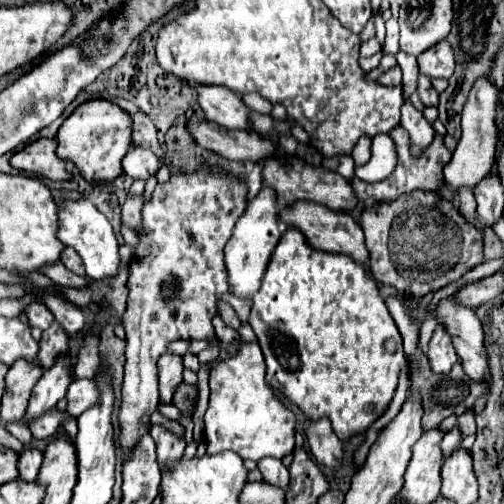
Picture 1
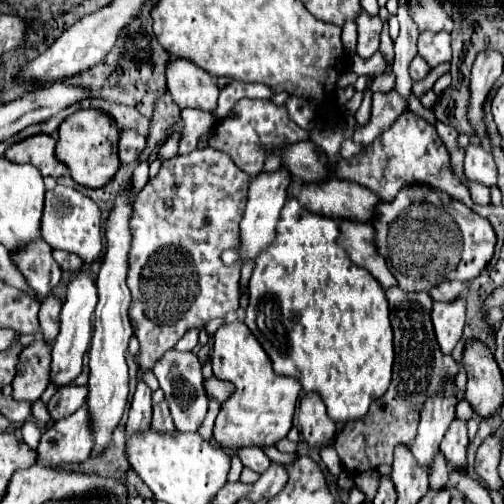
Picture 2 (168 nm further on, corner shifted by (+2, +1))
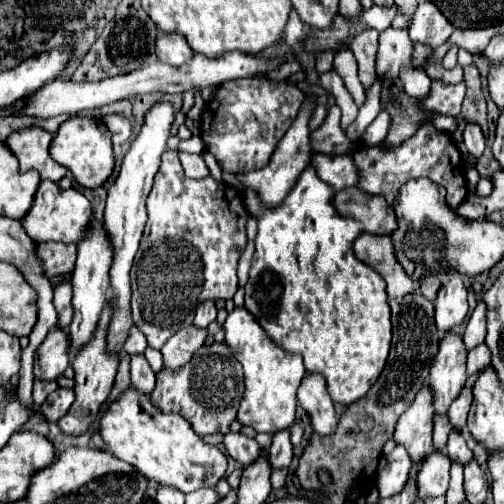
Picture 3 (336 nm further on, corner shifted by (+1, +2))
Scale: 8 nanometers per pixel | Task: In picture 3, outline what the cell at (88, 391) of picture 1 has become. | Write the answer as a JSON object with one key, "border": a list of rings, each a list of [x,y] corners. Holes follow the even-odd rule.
{"border":[[[57,388],[47,396],[47,400],[41,404],[41,412],[47,418],[47,422],[57,422],[67,414],[75,400],[75,392],[71,388]]]}

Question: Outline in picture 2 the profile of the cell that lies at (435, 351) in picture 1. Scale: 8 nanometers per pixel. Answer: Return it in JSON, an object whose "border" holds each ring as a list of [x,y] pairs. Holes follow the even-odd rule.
{"border":[[[458,299],[452,303],[434,303],[432,323],[436,331],[436,341],[444,355],[450,355],[456,343],[462,339],[466,301]]]}

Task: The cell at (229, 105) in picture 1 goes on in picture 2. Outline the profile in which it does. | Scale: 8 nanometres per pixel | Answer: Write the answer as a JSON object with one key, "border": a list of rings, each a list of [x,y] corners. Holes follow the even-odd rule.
{"border":[[[172,61],[166,69],[166,83],[174,103],[182,109],[192,107],[214,113],[218,107],[220,87],[212,75],[204,73],[204,69],[196,67],[192,61]]]}

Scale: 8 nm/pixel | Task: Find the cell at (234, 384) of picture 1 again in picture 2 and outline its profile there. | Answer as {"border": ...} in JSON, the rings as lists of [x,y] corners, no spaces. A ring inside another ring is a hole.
{"border":[[[240,323],[222,325],[214,333],[214,353],[212,353],[212,371],[222,381],[232,383],[236,389],[228,401],[222,403],[222,409],[214,425],[214,443],[218,447],[270,447],[288,435],[292,429],[292,417],[296,409],[296,399],[302,393],[298,379],[280,377],[272,371],[272,363],[250,329]]]}

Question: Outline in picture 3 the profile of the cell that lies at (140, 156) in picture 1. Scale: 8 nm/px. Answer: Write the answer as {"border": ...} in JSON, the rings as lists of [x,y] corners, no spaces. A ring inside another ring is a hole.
{"border":[[[107,114],[101,120],[109,128],[109,132],[113,136],[113,144],[123,144],[123,142],[127,142],[131,138],[133,128],[131,128],[131,122],[125,116],[121,116],[121,114]]]}

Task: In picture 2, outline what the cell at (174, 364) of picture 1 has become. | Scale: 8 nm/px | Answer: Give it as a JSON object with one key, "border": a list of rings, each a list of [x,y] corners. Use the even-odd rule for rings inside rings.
{"border":[[[190,329],[190,331],[174,345],[174,349],[184,353],[184,351],[192,351],[196,345],[198,345],[198,331],[196,331],[196,329]]]}

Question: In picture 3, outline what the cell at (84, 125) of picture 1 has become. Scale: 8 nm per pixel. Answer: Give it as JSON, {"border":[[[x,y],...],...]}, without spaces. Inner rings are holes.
{"border":[[[69,118],[65,120],[53,142],[51,142],[51,158],[65,166],[73,178],[85,186],[85,188],[97,188],[101,186],[113,172],[113,148],[111,148],[111,134],[107,130],[107,126],[101,120],[93,120],[93,118]]]}

